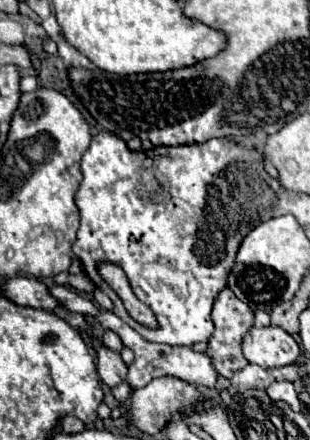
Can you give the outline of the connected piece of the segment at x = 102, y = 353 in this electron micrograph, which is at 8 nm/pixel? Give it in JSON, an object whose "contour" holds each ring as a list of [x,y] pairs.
{"contour":[[[101,347],[97,351],[97,373],[99,373],[101,381],[107,387],[115,387],[121,381],[125,381],[127,365],[123,363],[119,353],[115,353],[115,351],[107,349],[107,347]]]}

